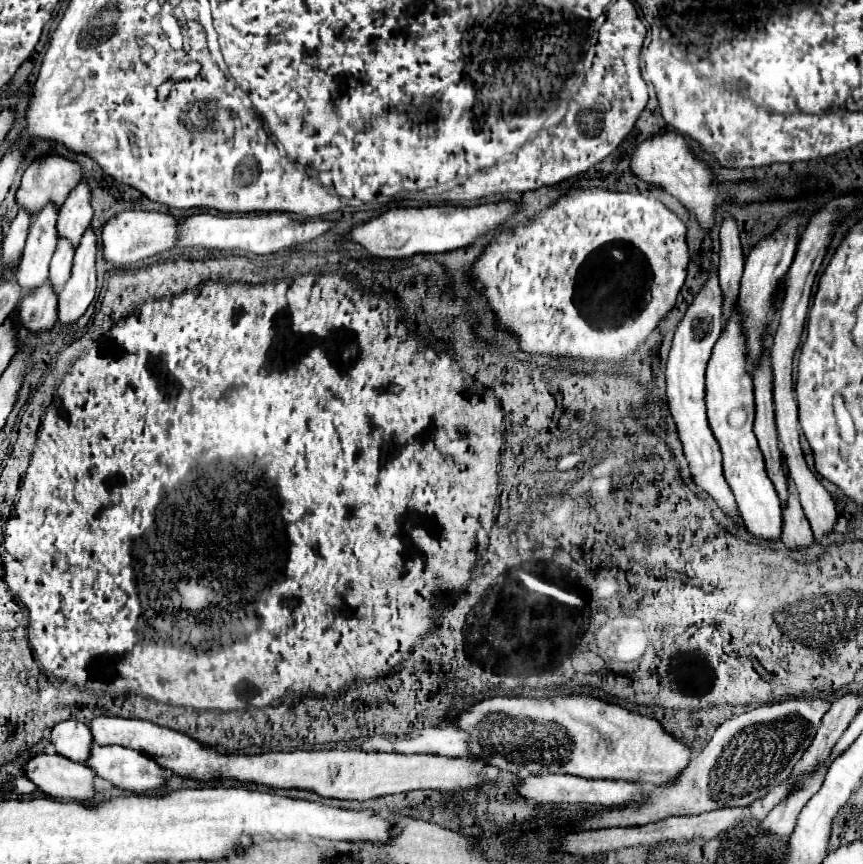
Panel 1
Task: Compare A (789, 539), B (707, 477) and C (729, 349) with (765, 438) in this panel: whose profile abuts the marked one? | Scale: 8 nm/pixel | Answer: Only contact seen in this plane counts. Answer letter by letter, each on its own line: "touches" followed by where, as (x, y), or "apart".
A: touches (788, 497)
B: apart
C: touches (760, 448)

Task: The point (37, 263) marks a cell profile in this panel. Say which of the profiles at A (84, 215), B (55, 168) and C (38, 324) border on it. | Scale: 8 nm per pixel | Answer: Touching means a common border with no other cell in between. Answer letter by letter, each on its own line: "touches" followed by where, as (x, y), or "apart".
A: touches (55, 225)
B: touches (44, 207)
C: touches (36, 288)

